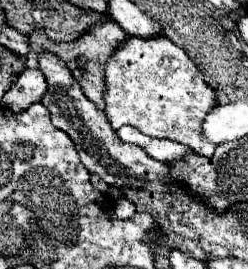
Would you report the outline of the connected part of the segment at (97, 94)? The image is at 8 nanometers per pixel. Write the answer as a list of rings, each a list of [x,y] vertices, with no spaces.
[[[106,20],[106,22],[98,22],[96,26],[90,26],[88,32],[84,32],[82,36],[78,36],[72,42],[56,43],[47,38],[42,30],[33,31],[29,35],[31,48],[34,52],[42,50],[50,50],[54,54],[58,54],[66,66],[72,70],[74,78],[80,82],[84,94],[102,110],[102,88],[104,88],[104,76],[102,76],[102,64],[106,64],[106,60],[110,58],[110,52],[114,52],[114,44],[118,44],[118,40],[126,40],[124,30],[114,22],[114,20]]]

